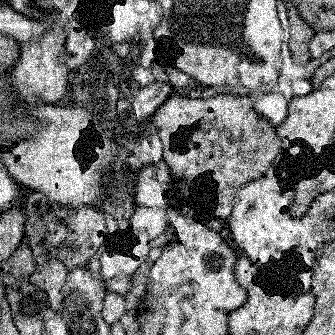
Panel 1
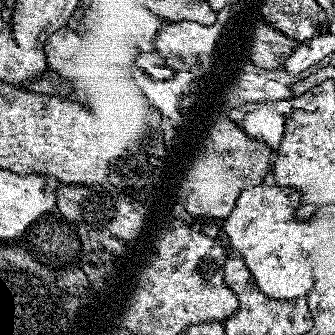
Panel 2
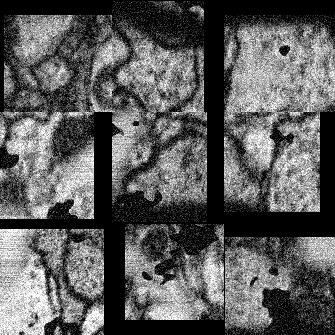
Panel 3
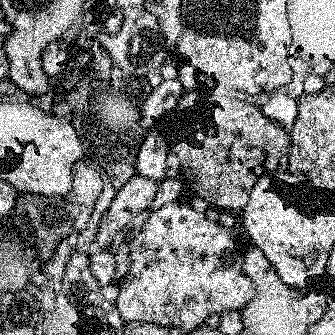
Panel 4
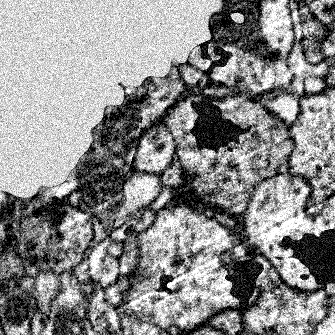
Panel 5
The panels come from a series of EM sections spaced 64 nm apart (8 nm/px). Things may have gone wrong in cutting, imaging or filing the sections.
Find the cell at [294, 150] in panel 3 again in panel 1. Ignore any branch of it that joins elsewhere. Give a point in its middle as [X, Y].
[334, 131]

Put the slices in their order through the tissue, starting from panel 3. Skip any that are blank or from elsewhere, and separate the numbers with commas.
3, 2, 4, 5, 1

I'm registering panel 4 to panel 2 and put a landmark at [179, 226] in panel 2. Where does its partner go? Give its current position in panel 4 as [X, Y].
[198, 216]

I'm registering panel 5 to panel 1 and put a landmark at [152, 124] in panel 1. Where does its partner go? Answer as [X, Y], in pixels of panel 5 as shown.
[166, 121]

